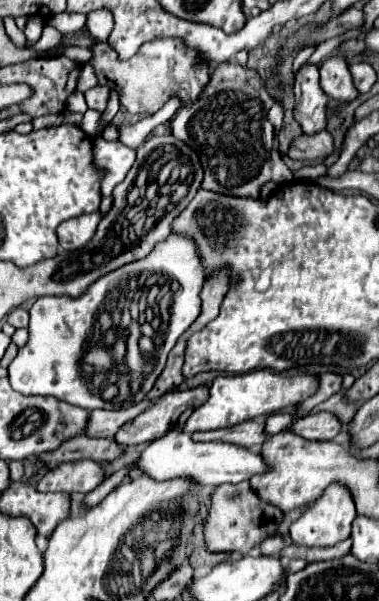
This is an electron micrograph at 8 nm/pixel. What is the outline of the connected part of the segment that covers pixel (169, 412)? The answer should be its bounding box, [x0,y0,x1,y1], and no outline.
[113,385,209,447]

